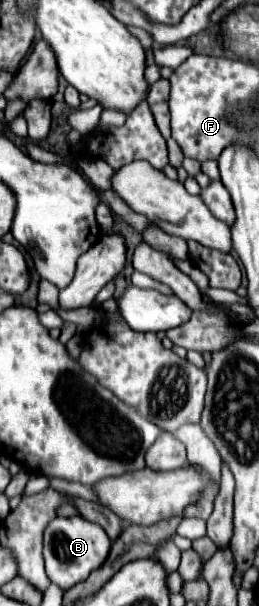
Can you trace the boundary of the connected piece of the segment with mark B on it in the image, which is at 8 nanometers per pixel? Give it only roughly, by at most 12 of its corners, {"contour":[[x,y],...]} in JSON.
{"contour":[[82,516],[44,532],[50,582],[84,582],[110,552],[106,532]]}

